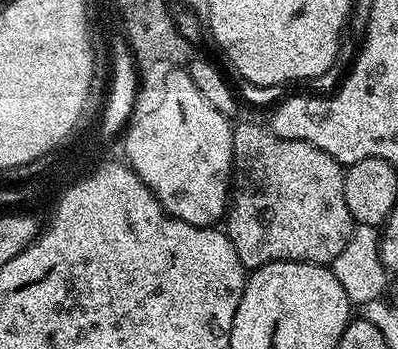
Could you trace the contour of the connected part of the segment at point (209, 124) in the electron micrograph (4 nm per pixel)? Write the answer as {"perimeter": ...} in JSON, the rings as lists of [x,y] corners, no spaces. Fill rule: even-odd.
{"perimeter":[[[184,68],[166,74],[162,84],[161,104],[145,116],[136,116],[123,133],[126,163],[146,182],[169,216],[199,228],[219,225],[230,203],[233,121],[218,114],[198,94],[198,86]]]}

